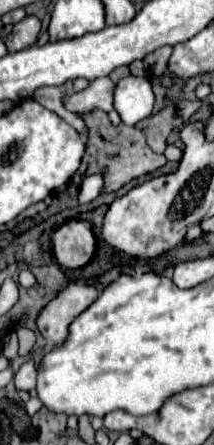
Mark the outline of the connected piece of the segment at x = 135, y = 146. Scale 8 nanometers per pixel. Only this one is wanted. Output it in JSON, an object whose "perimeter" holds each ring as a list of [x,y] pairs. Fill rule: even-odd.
{"perimeter":[[[104,111],[80,113],[80,117],[84,119],[84,123],[88,127],[88,137],[86,137],[86,153],[84,153],[82,165],[80,165],[80,169],[72,177],[74,185],[80,185],[88,175],[106,171],[108,165],[114,165],[116,177],[104,177],[104,185],[102,185],[102,193],[112,193],[112,191],[118,191],[128,181],[132,181],[136,177],[142,177],[142,175],[148,175],[148,173],[156,171],[158,167],[162,167],[166,163],[166,157],[164,155],[156,155],[148,147],[144,133],[138,131],[136,127],[128,127],[124,123],[114,127],[108,121],[108,117],[104,117]],[[108,155],[114,155],[114,159],[110,159]]]}

